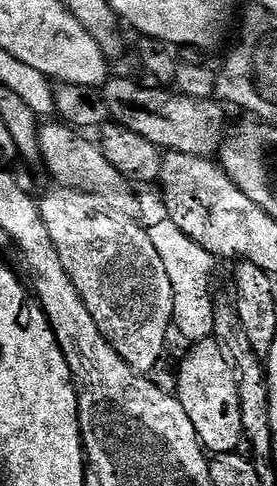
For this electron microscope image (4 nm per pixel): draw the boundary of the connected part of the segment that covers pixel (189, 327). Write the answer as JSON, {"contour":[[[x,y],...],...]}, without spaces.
{"contour":[[[166,217],[160,219],[160,223],[150,224],[147,227],[149,241],[153,241],[153,249],[157,249],[157,254],[165,265],[165,273],[169,273],[169,285],[173,285],[173,313],[171,317],[174,330],[176,332],[179,330],[188,339],[188,344],[194,345],[200,343],[202,339],[208,338],[215,330],[217,303],[216,300],[211,300],[211,278],[215,275],[217,259],[205,249],[201,249],[201,245],[197,245],[197,241],[185,237],[185,233],[181,233],[181,229],[177,229],[177,225],[173,225],[170,219]]]}

